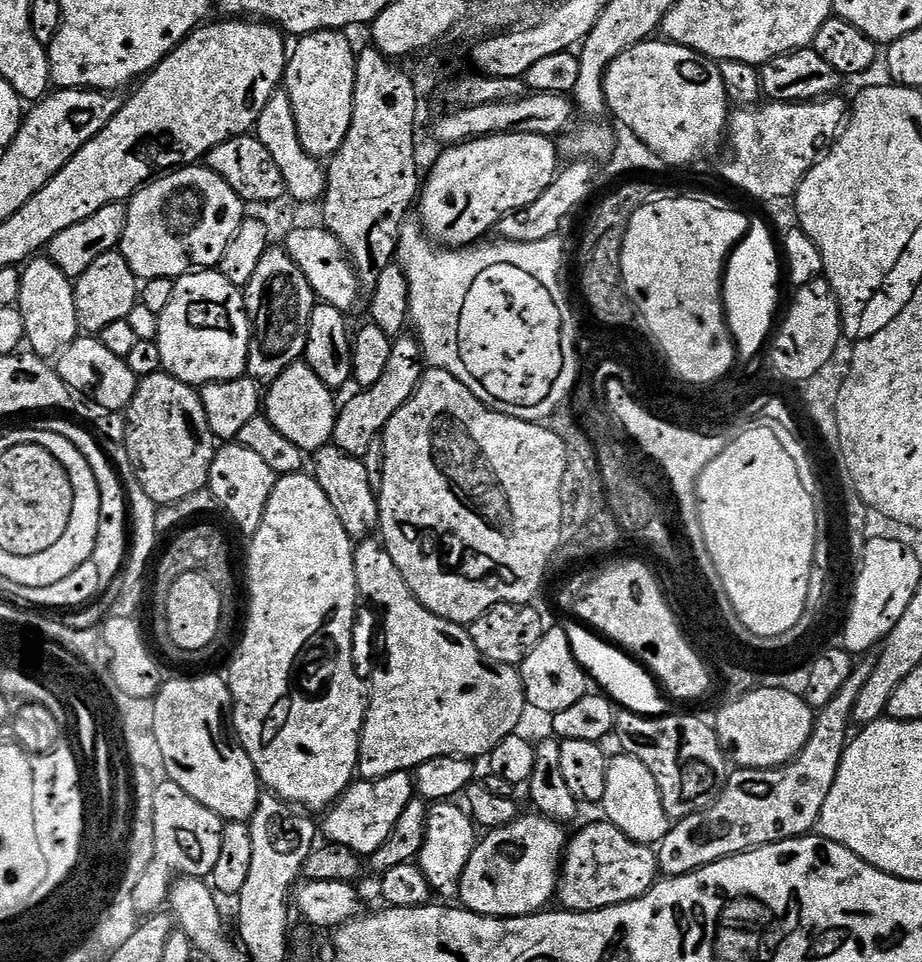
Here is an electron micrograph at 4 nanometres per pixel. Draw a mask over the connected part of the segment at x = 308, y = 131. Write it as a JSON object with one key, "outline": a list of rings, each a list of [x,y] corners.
{"outline":[[[325,30],[299,37],[284,70],[282,84],[294,106],[298,138],[304,149],[317,158],[336,155],[352,121],[358,52],[344,36],[347,35],[340,30]]]}

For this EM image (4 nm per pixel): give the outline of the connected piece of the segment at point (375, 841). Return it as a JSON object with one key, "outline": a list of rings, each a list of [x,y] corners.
{"outline":[[[395,772],[377,780],[357,779],[355,782],[349,784],[346,791],[341,794],[339,800],[323,813],[323,816],[325,815],[324,824],[322,820],[323,839],[333,844],[346,846],[359,857],[367,858],[372,855],[374,850],[378,850],[378,846],[382,846],[382,842],[386,842],[390,838],[390,834],[394,830],[398,818],[402,818],[402,810],[406,810],[406,806],[413,798],[414,780],[407,772]]]}

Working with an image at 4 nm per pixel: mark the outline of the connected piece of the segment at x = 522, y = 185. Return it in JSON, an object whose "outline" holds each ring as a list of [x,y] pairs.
{"outline":[[[507,132],[445,147],[418,197],[418,220],[425,233],[441,246],[475,245],[507,212],[530,207],[552,185],[558,171],[556,143],[551,136]]]}

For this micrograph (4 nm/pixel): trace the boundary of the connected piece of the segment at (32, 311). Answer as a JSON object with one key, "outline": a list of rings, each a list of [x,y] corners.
{"outline":[[[32,258],[20,273],[22,290],[18,307],[24,316],[26,344],[41,358],[56,358],[81,335],[78,310],[74,310],[74,284],[69,276],[50,259]]]}

